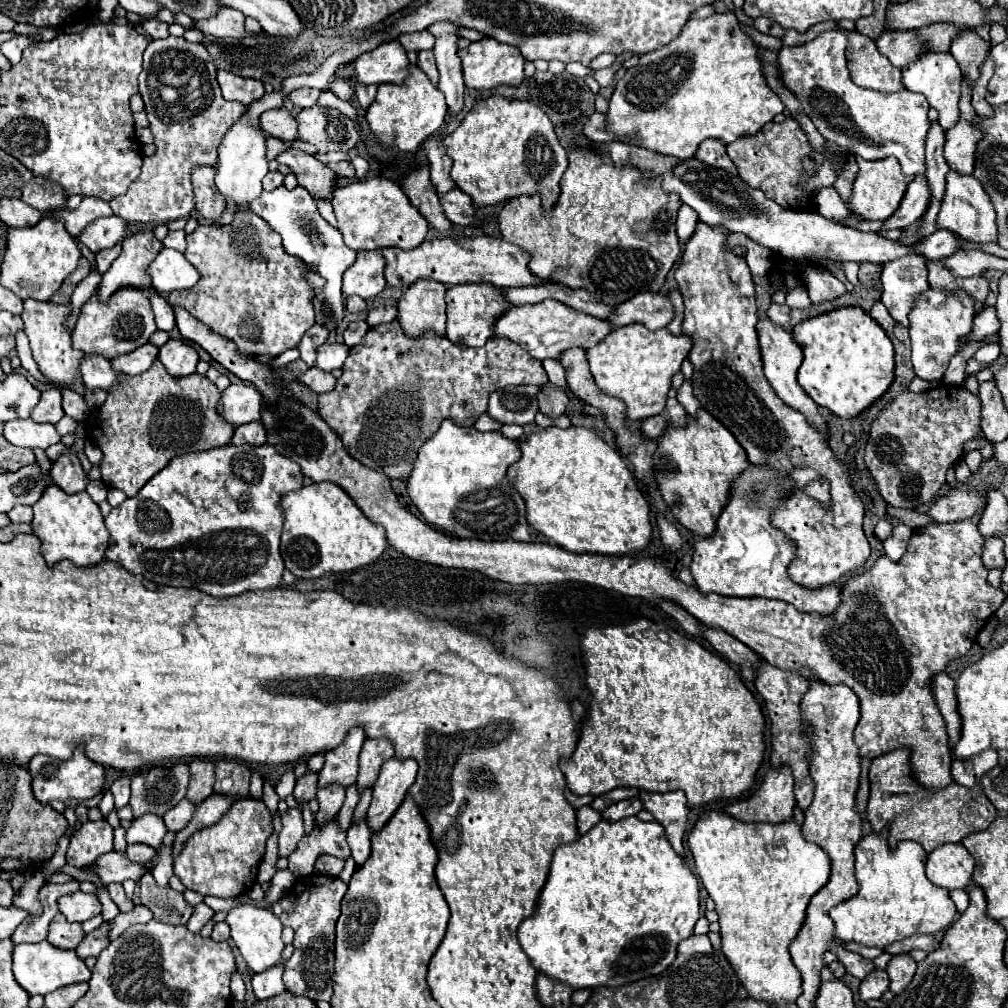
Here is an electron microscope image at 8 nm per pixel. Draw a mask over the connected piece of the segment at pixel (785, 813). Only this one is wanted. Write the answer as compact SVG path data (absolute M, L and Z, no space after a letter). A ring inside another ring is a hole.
M787 764L781 768L769 768L761 786L751 796L731 802L725 810L743 822L785 822L793 816L795 794L793 774Z

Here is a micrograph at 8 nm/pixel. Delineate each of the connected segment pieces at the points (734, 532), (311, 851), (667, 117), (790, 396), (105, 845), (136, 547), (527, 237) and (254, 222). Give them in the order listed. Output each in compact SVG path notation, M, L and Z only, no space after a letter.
M749 466L731 488L731 500L717 520L713 538L697 538L693 548L691 574L701 594L721 594L739 598L773 598L793 604L801 612L817 612L829 616L841 602L841 589L836 585L820 589L803 588L793 584L787 566L795 556L795 546L781 530L771 526L771 512L777 502L791 492L793 482L781 478L777 472L761 466Z
M337 816L331 818L327 824L315 824L311 834L301 838L299 846L289 856L289 870L299 878L309 876L313 872L313 864L323 854L331 854L343 860L351 854L345 832L341 832L337 824Z
M729 10L725 14L689 20L675 40L643 54L639 64L629 68L615 84L607 112L607 126L609 132L615 132L617 136L629 134L641 148L685 160L697 152L705 138L719 138L729 144L739 136L757 134L775 114L783 112L783 108L779 96L765 82L757 44L747 32L743 32L737 14Z
M759 318L759 322L757 322L757 336L759 336L759 344L761 344L763 372L765 372L765 376L767 376L767 380L769 380L769 384L773 386L773 390L777 392L777 396L779 396L787 406L803 412L805 418L807 418L813 426L817 426L817 428L821 428L821 430L829 430L827 424L825 424L825 420L823 420L823 416L819 414L817 404L815 404L815 402L799 388L799 384L797 384L797 368L799 368L801 362L803 362L803 350L801 350L799 344L793 340L791 330L773 324L769 318Z
M89 820L79 830L73 832L67 850L67 864L75 868L85 868L111 850L113 850L113 828L107 824L107 820L99 822Z
M225 444L213 450L181 454L173 458L165 470L153 476L135 498L127 498L121 508L113 508L105 518L105 526L111 534L105 558L131 574L141 574L147 590L183 586L215 598L225 598L247 590L277 588L285 570L279 552L285 520L281 498L301 486L303 472L299 464L279 454L271 444Z
M575 146L567 154L567 160L569 166L561 178L561 194L555 206L541 210L537 194L511 198L499 216L501 236L531 254L529 268L539 278L565 282L569 288L585 288L591 296L609 306L619 306L637 292L659 292L679 256L679 238L675 232L675 218L681 206L679 196L663 192L657 178L645 184L643 172L637 168L617 168L605 152L593 150L593 146Z
M247 208L235 212L233 222L221 228L197 226L193 234L187 234L185 258L199 270L201 280L189 290L171 292L167 296L171 306L183 306L197 320L207 324L213 332L227 336L237 344L245 354L271 354L279 356L289 348L297 348L303 334L315 324L313 312L313 288L307 282L309 266L297 256L291 256L283 250L281 236L257 214Z

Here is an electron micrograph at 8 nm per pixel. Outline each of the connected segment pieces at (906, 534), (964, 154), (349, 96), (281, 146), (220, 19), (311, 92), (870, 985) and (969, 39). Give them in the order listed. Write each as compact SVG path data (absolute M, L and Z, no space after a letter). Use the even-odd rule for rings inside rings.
M905 524L895 526L895 528L893 528L893 534L891 534L887 540L883 540L883 550L885 550L885 554L887 554L891 560L899 560L899 558L905 554L905 550L907 550L907 544L909 544L911 534L913 534L913 530L911 530L909 526L905 526Z
M963 94L961 102L967 102L967 110L961 110L959 122L947 130L945 136L945 160L951 170L959 174L973 174L975 168L975 148L983 138L983 132L977 128L977 114L971 106L971 96Z
M337 76L337 78L329 84L329 88L327 88L327 90L329 90L329 92L333 92L339 100L353 102L353 90L351 90L349 82L347 82L345 78L341 78L341 76Z
M267 138L267 144L269 144L269 152L267 152L269 160L277 158L281 152L285 152L285 150L287 150L287 144L285 144L285 142L281 142L281 140L277 140L277 138Z
M221 8L217 16L195 22L197 30L203 34L211 34L215 38L245 38L245 36L263 36L263 34L249 34L243 24L245 16L233 8Z
M305 86L305 88L293 90L293 92L289 94L289 98L291 98L291 102L293 102L297 108L309 108L309 106L317 104L319 94L321 94L321 90L317 90L317 88L307 88L307 86Z
M875 970L869 976L865 976L865 980L859 986L859 998L863 1002L873 1000L873 998L881 998L883 992L889 988L889 976L885 970Z
M961 32L953 42L951 42L951 54L959 62L959 68L969 84L969 90L973 90L975 82L981 76L981 66L989 54L991 44L979 38L975 32Z

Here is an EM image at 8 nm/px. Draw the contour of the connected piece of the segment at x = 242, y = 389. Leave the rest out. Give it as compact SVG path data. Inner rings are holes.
M231 384L223 390L223 398L219 402L221 416L233 426L247 424L261 418L263 396L257 388L247 384Z

